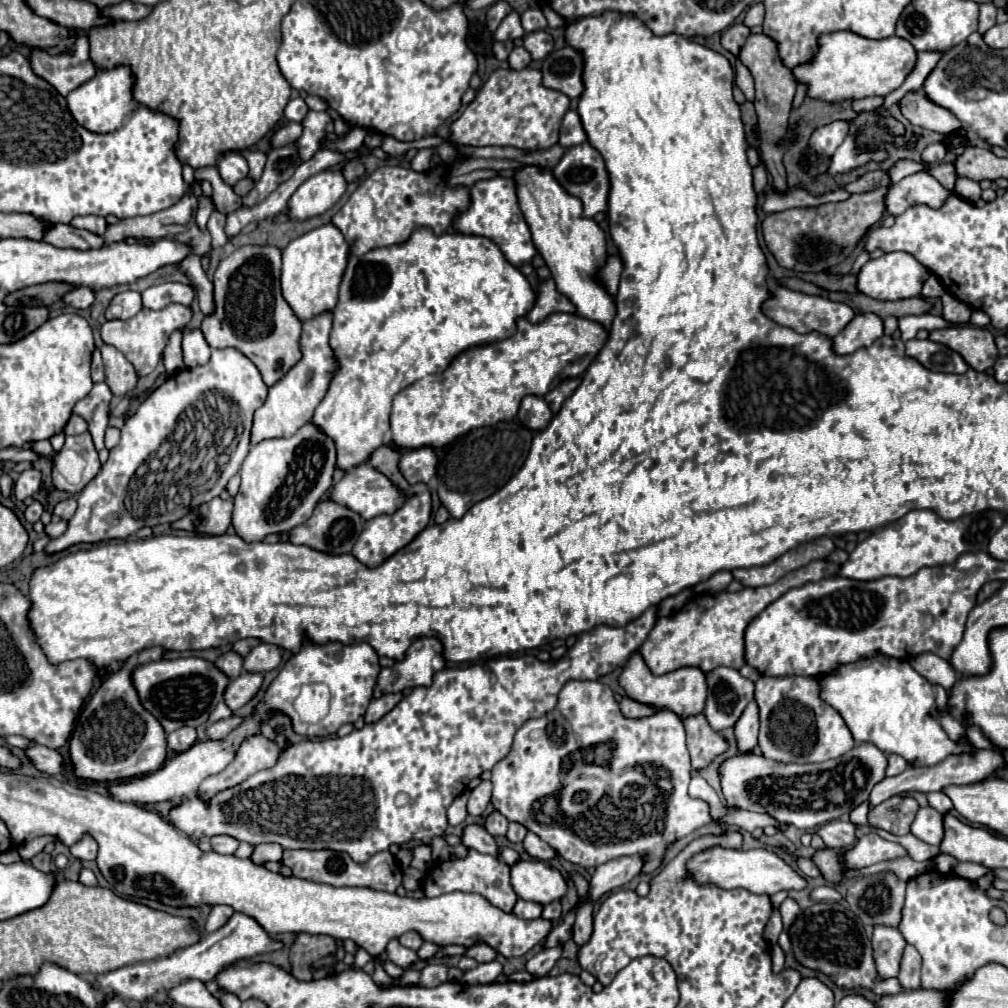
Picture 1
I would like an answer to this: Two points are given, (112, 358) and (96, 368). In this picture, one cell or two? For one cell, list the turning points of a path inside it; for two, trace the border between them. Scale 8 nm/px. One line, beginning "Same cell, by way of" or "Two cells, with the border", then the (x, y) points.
Two cells, with the border (100, 349), (102, 361), (104, 364), (104, 381)

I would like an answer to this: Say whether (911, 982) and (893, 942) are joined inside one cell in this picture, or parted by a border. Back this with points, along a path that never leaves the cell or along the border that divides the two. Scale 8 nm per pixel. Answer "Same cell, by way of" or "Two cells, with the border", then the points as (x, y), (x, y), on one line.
Two cells, with the border (897, 977), (899, 975), (901, 958), (905, 946), (908, 943)

